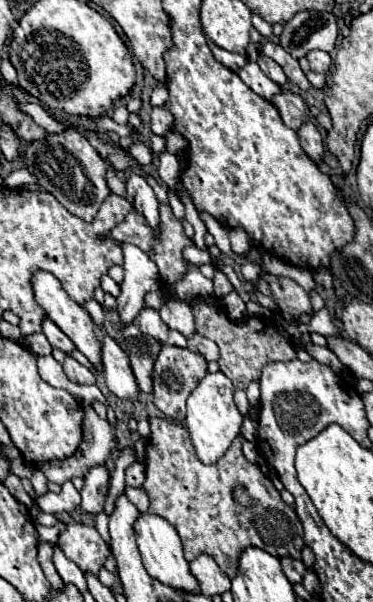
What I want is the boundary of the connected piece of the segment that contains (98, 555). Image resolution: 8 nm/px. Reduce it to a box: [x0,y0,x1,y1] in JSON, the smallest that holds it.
[58,524,110,576]

